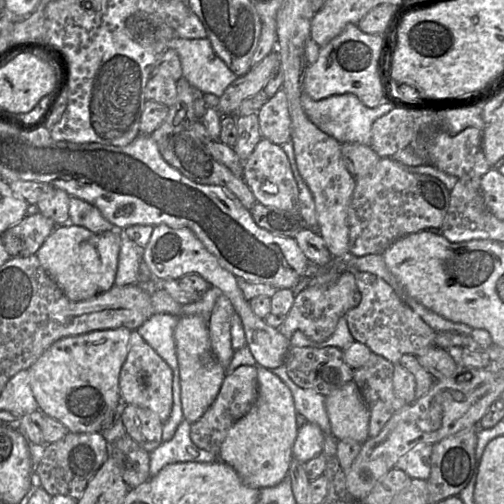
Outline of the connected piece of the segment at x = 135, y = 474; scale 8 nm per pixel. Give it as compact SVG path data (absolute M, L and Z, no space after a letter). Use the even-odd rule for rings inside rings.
M125 434L110 444L109 455L129 488L136 488L150 478L150 453L129 435Z

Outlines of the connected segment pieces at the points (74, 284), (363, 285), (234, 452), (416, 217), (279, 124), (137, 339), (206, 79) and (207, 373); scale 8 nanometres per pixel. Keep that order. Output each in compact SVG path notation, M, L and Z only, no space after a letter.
M70 224L57 226L36 252L43 269L72 301L83 301L114 286L122 242L120 229L94 233Z
M368 272L355 273L357 288L360 292L359 303L346 313L349 330L355 341L365 344L373 353L384 357L392 363L397 362L403 355L418 356L435 346L437 332L414 312L382 278Z
M257 366L257 374L258 393L256 401L249 412L230 428L221 444L218 459L230 465L244 484L262 489L276 486L287 477L299 427L296 422L297 412L294 398L289 387L268 368Z
M392 157L380 158L372 173L355 179L356 186L348 209L349 253L352 255L382 255L396 240L408 234L426 229L440 230L449 208L450 191L439 179L413 173Z
M281 87L258 111L262 137L277 145L291 140L291 119L285 90Z
M131 331L128 355L119 377L122 403L147 408L155 412L164 423L169 418L173 405L172 380L173 372L170 366L137 331Z
M174 36L169 43L169 48L171 47L178 53L183 72L182 77L184 77L193 88L199 89L204 94L211 93L220 98L225 89L238 77L233 71L231 71L226 63L216 55L208 37L200 39L184 39Z
M198 315L179 316L174 340L183 416L188 422L195 423L216 399L226 376L226 368L217 361L211 350L208 321L205 318Z

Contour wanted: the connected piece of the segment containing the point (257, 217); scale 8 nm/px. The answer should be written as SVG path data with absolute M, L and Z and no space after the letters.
M256 202L249 211L255 223L259 227L275 235L294 238L301 230L303 230L304 228L308 228L299 210L279 210L276 208L264 206L261 203Z

